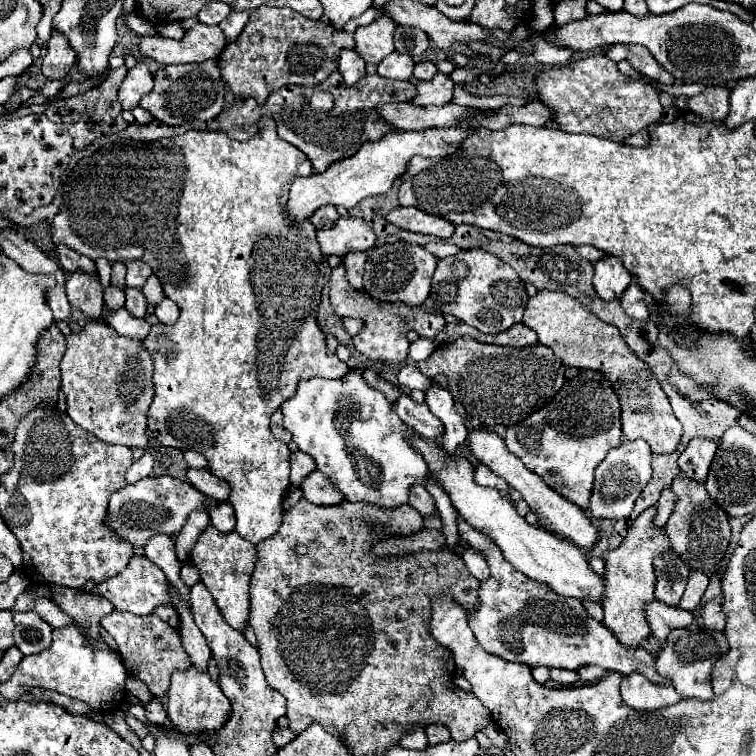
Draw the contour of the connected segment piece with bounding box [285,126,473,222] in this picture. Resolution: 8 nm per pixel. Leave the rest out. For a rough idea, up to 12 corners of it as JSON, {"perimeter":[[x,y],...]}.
{"perimeter":[[473,128],[397,130],[297,178],[289,222],[385,194],[415,154],[447,156]]}

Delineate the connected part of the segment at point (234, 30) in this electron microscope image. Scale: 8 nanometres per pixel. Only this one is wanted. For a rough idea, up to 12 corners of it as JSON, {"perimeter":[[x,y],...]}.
{"perimeter":[[235,12],[221,22],[227,42],[235,42],[251,12]]}

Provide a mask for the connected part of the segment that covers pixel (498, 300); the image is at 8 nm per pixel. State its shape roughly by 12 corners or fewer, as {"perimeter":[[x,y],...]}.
{"perimeter":[[477,248],[437,262],[429,298],[487,334],[521,322],[517,272]]}

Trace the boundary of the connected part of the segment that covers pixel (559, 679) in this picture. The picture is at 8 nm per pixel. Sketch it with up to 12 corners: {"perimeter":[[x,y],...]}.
{"perimeter":[[551,668],[551,680],[559,686],[573,686],[575,670]]}

